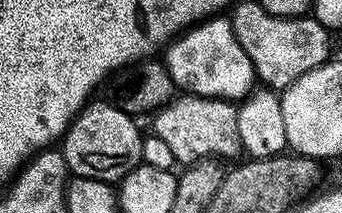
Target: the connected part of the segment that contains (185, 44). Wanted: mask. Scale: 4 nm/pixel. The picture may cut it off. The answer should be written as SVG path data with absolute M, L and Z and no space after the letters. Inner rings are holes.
M226 16L205 19L189 27L179 38L173 38L163 51L162 61L176 86L197 97L238 102L248 97L256 86L253 65L234 36L231 19Z

